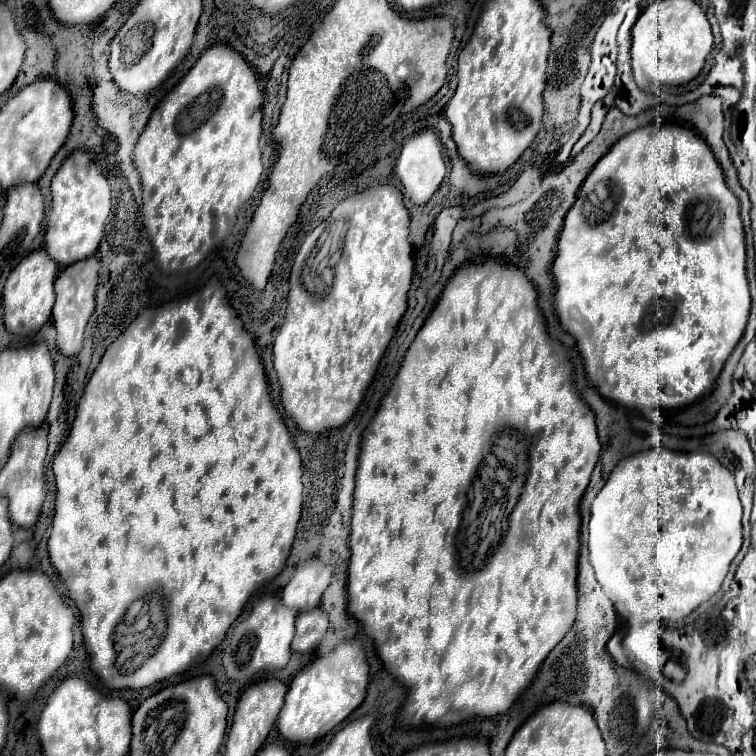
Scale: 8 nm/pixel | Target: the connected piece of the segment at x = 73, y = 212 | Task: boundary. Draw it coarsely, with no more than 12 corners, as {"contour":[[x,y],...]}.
{"contour":[[88,151],[52,179],[46,251],[62,267],[92,257],[110,183]]}

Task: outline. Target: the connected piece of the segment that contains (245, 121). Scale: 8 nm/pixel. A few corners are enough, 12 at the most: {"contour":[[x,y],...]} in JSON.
{"contour":[[210,45],[134,149],[158,263],[196,267],[262,175],[256,73]]}

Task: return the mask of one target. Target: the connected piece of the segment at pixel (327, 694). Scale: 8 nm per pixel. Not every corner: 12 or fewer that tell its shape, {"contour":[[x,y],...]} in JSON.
{"contour":[[346,639],[296,673],[278,717],[312,743],[366,697],[368,663]]}

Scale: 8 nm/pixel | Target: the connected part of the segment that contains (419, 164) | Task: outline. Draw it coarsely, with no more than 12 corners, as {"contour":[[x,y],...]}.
{"contour":[[438,133],[404,143],[394,173],[424,205],[446,175]]}

